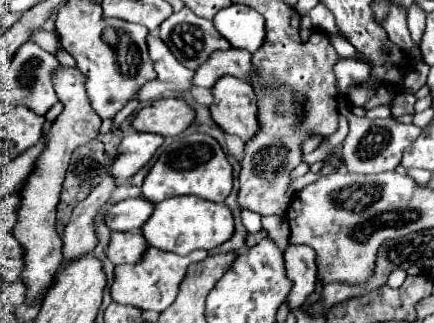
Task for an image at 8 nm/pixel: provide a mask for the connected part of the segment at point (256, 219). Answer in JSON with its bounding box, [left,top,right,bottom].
[241,210,262,233]

